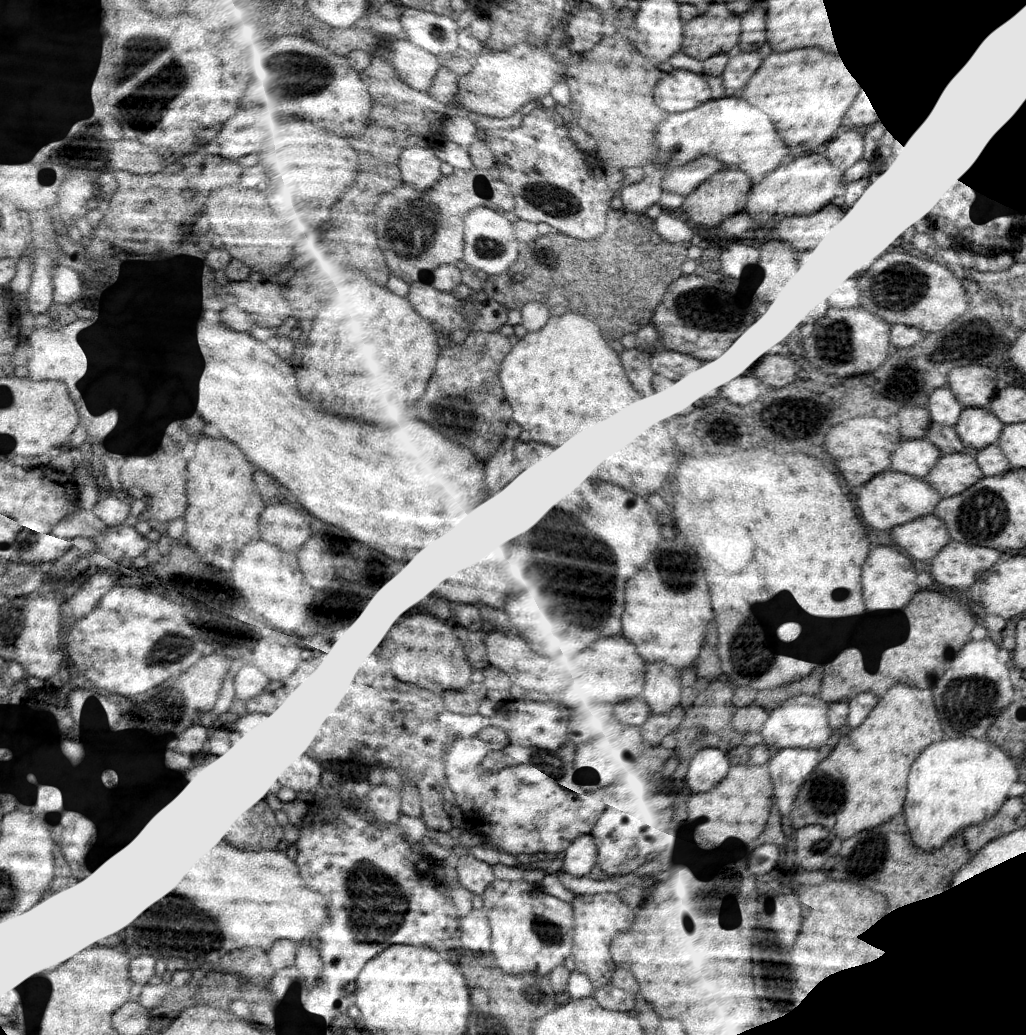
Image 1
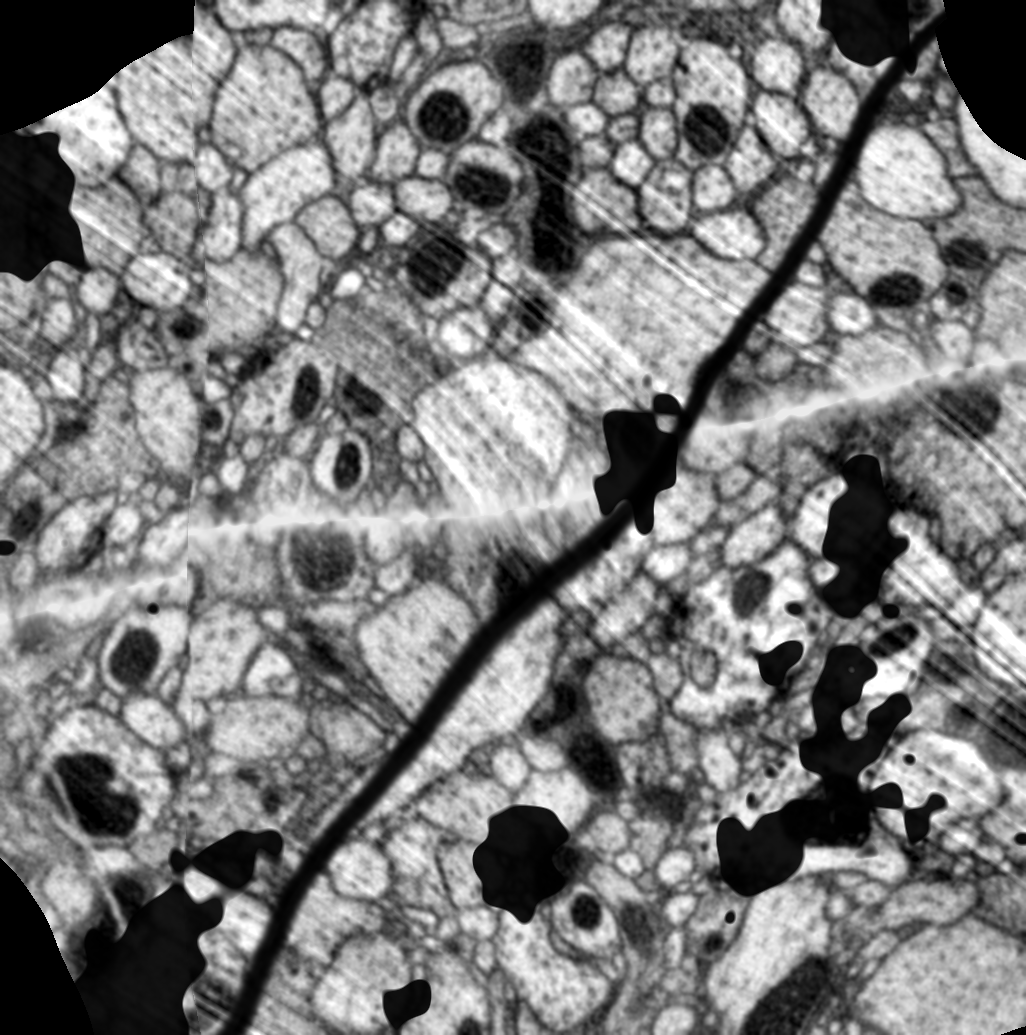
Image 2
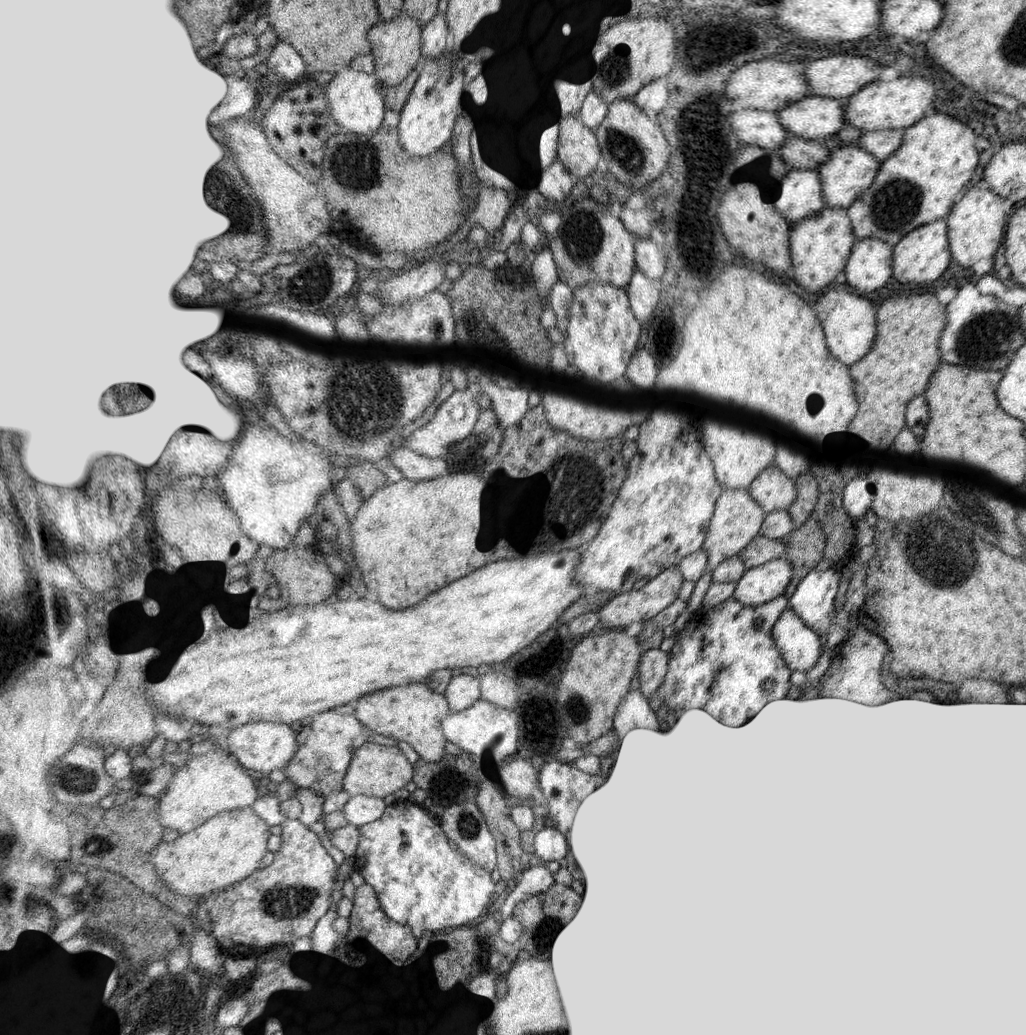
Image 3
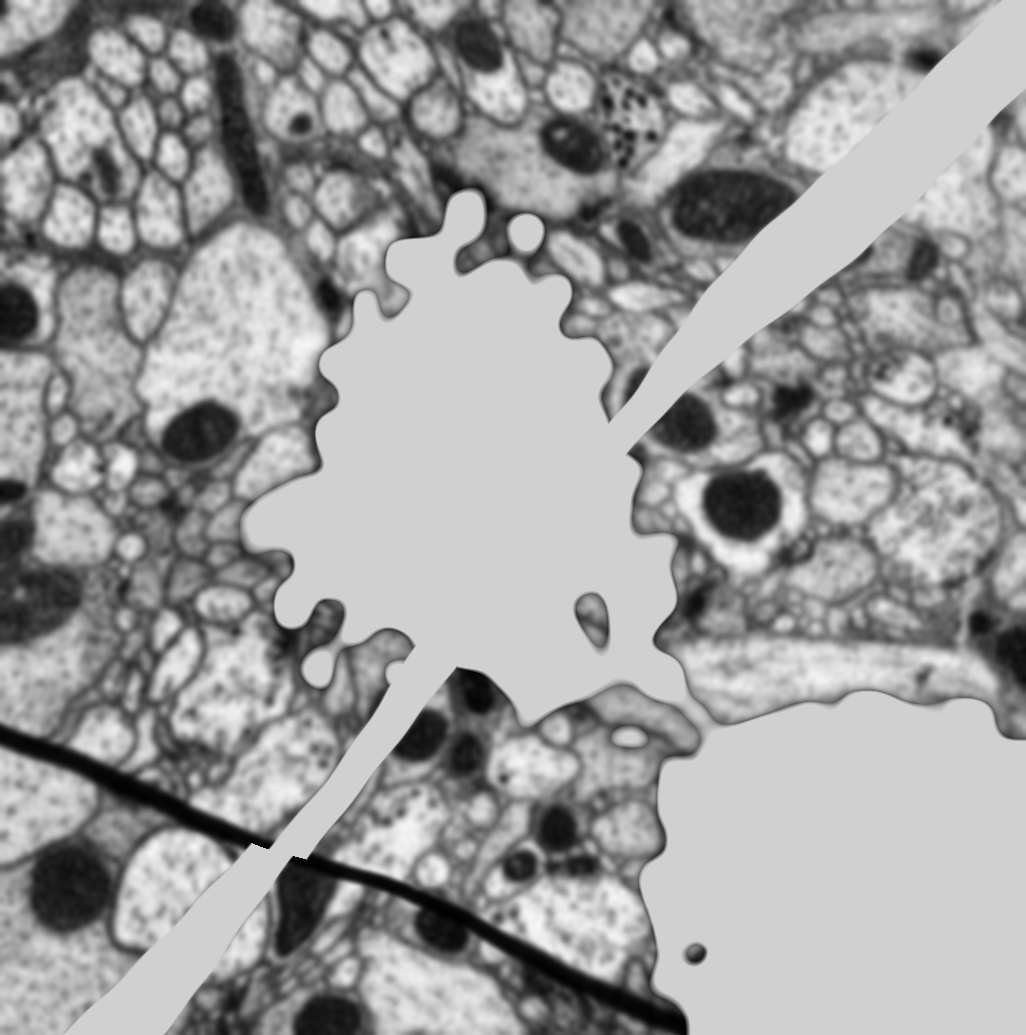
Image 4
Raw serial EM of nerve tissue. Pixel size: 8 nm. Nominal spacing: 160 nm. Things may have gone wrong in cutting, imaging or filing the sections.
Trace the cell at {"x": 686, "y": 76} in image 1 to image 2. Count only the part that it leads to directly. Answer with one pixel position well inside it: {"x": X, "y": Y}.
{"x": 220, "y": 240}

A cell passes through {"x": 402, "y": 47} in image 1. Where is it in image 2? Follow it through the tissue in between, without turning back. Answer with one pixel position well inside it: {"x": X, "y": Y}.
{"x": 163, "y": 542}

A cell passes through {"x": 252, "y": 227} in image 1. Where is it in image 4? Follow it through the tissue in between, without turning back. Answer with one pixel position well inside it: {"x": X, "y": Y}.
{"x": 836, "y": 569}

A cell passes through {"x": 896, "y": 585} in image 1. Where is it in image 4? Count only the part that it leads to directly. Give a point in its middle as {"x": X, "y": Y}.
{"x": 144, "y": 298}

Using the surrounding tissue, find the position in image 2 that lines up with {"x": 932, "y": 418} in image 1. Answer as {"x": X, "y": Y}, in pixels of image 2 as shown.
{"x": 589, "y": 142}

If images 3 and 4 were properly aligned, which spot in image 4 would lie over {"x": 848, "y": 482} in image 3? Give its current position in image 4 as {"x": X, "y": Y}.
{"x": 131, "y": 537}

